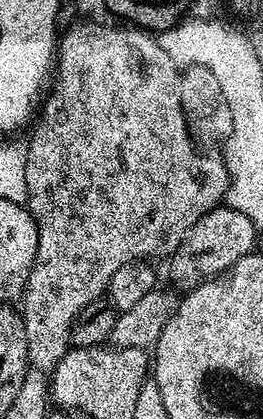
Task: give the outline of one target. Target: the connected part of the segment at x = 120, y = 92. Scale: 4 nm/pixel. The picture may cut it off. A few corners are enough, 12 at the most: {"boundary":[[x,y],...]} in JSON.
{"boundary":[[117,23],[64,30],[27,140],[19,312],[53,370],[132,261],[225,201],[213,78],[139,109]]}

